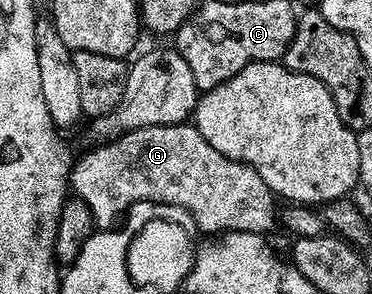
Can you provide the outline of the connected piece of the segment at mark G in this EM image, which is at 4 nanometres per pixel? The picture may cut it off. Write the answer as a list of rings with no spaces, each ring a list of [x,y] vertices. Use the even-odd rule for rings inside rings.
[[[186,122],[173,125],[153,125],[145,129],[133,129],[121,137],[111,139],[90,148],[83,156],[76,158],[71,164],[70,190],[74,198],[85,201],[89,205],[89,213],[93,217],[95,227],[111,229],[115,223],[126,216],[127,210],[135,203],[170,203],[173,207],[185,209],[195,219],[195,226],[200,232],[226,233],[229,231],[267,230],[277,223],[277,199],[271,194],[265,181],[253,169],[244,163],[225,157],[225,153],[217,153],[205,137],[193,125]]]

